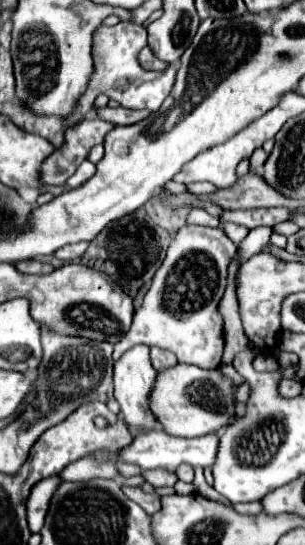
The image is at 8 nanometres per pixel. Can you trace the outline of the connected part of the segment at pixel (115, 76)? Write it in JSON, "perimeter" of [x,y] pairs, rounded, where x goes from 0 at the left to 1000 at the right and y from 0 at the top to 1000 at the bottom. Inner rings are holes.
{"perimeter":[[[390,40],[384,48],[325,48],[311,59],[311,77],[305,77],[305,110],[311,110],[311,128],[285,161],[285,172],[272,172],[272,202],[298,202],[305,183],[318,172],[351,172],[357,180],[384,183],[403,198],[430,202],[521,202],[534,183],[561,172],[580,125],[561,117],[534,132],[482,132],[456,121],[449,99],[482,84],[482,55],[462,44],[443,40]]]}

